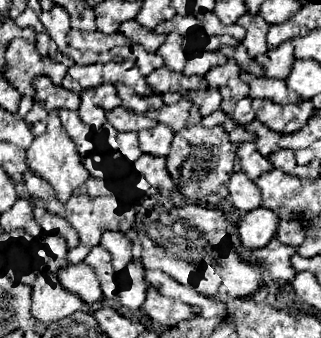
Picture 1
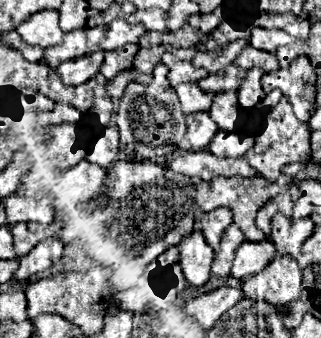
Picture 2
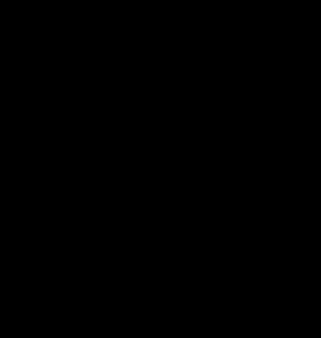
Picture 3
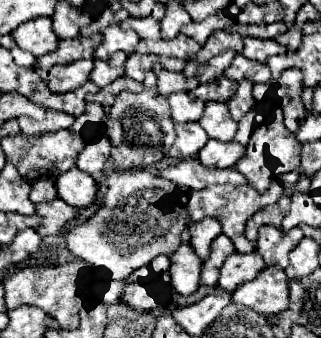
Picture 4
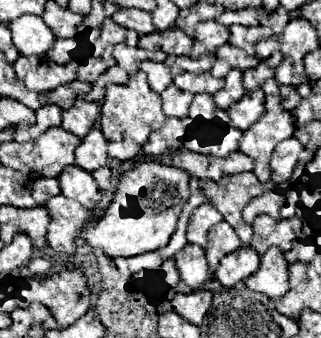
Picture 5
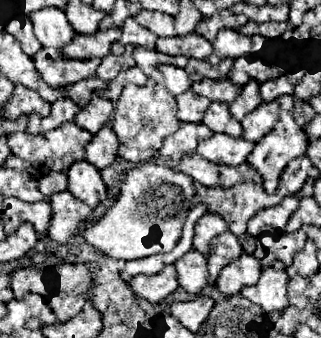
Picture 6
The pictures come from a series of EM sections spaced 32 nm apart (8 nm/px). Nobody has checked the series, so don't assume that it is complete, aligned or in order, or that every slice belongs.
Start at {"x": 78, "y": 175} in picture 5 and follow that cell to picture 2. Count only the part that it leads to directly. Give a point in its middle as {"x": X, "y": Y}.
{"x": 84, "y": 181}

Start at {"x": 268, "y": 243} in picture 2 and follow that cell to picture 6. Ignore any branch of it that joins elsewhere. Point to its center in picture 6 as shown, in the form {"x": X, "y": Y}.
{"x": 241, "y": 275}

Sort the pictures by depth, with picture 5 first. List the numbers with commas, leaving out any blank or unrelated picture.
5, 6, 1, 4, 2

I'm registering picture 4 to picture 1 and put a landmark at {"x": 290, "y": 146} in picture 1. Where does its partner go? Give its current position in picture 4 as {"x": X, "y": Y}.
{"x": 51, "y": 106}

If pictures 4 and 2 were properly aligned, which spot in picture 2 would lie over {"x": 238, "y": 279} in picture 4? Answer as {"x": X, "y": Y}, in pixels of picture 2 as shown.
{"x": 250, "y": 270}

